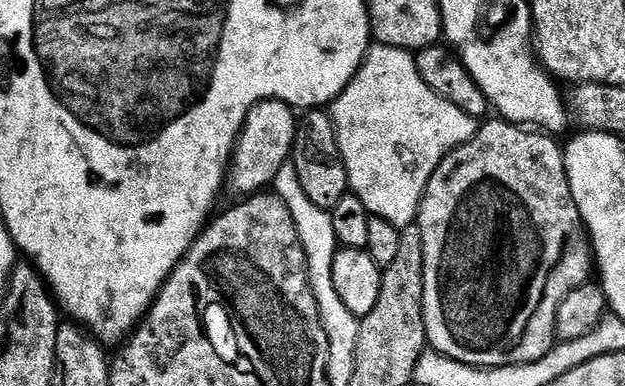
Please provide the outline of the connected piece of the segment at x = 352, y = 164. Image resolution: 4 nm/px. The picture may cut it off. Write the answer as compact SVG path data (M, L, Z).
M379 44L369 49L359 72L331 103L330 113L340 155L346 164L349 191L362 200L371 217L390 220L390 224L401 228L417 221L424 189L440 161L469 142L478 129L477 119L466 116L462 108L454 108L450 100L438 96L422 80L413 51Z

